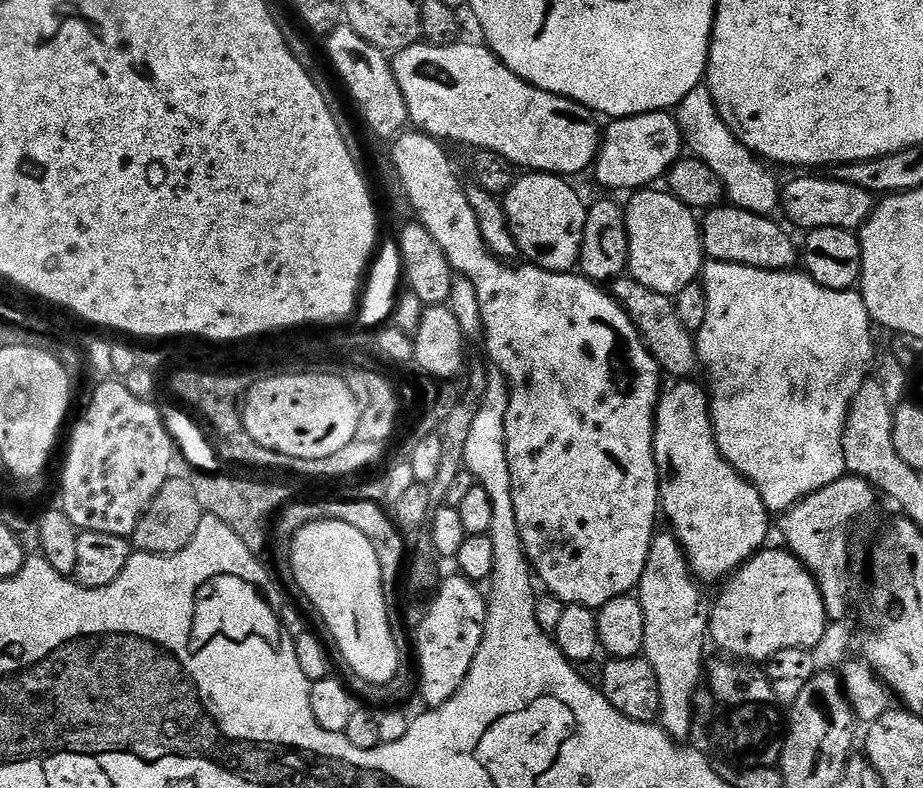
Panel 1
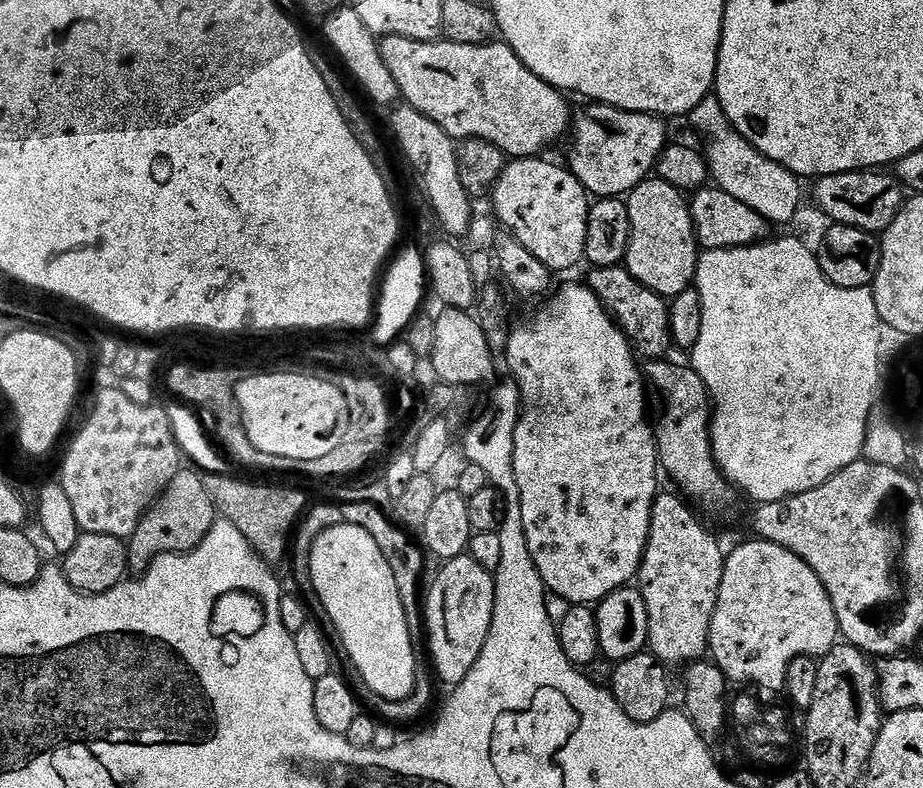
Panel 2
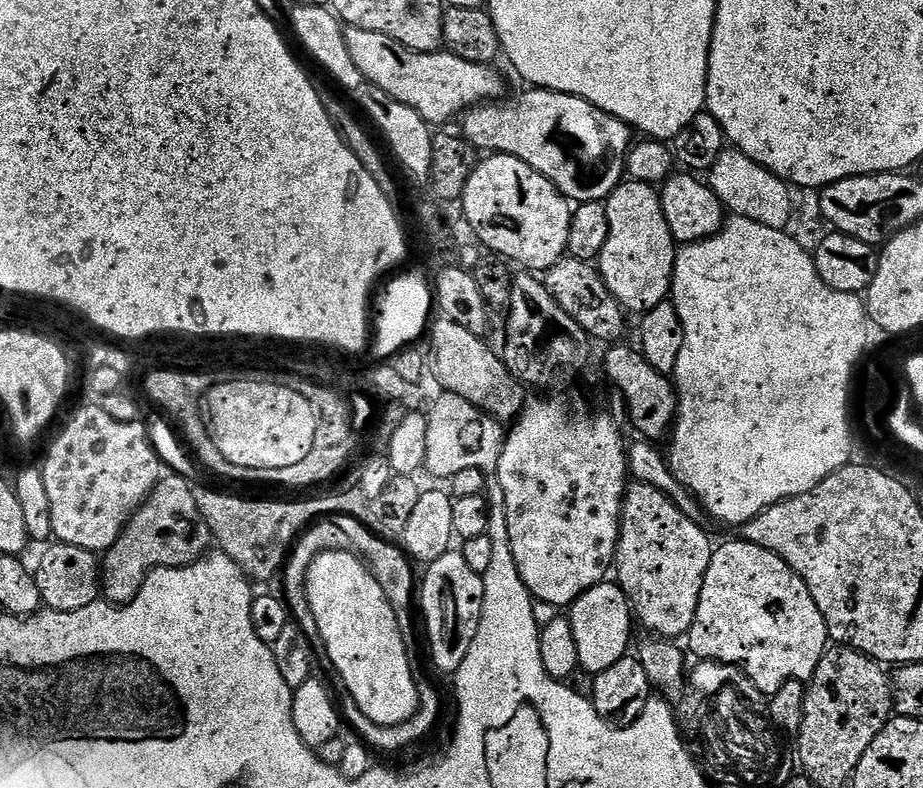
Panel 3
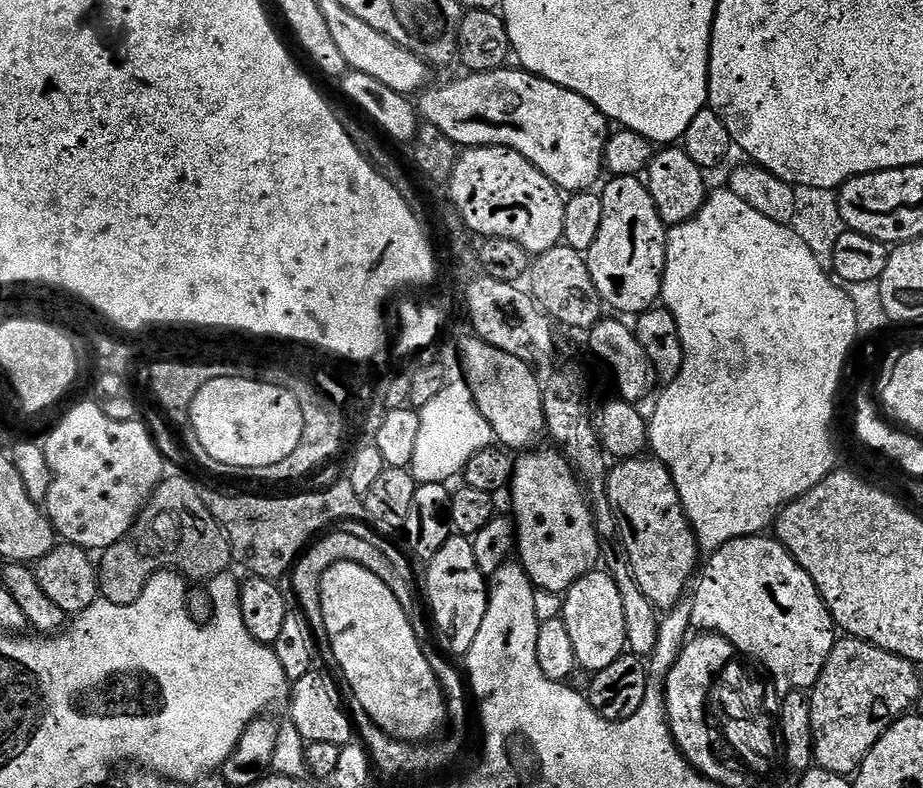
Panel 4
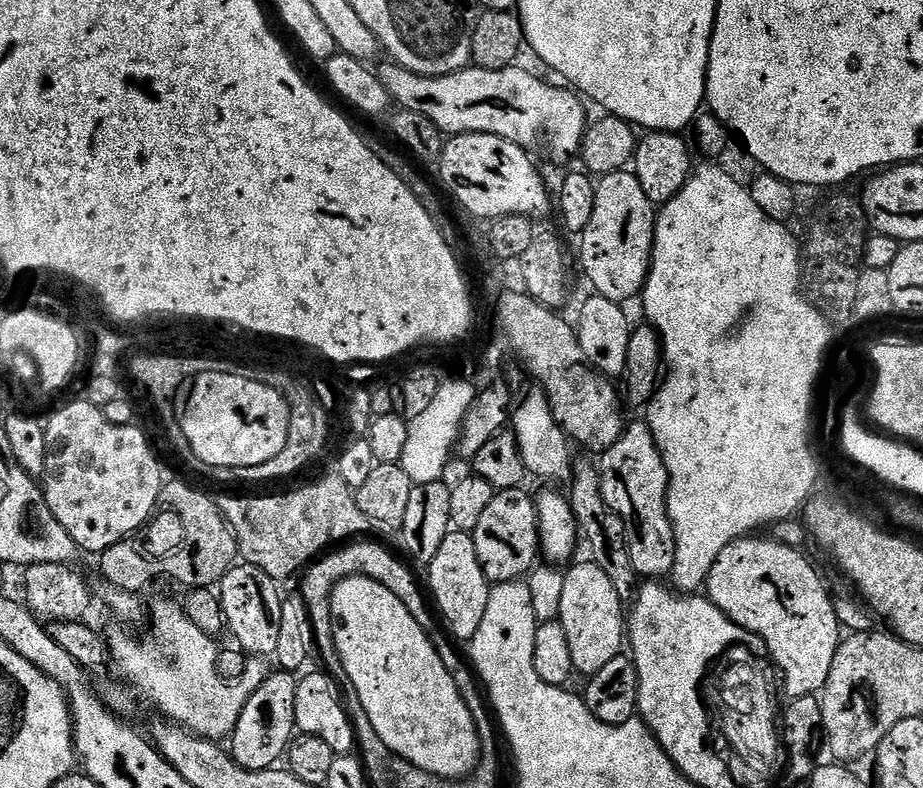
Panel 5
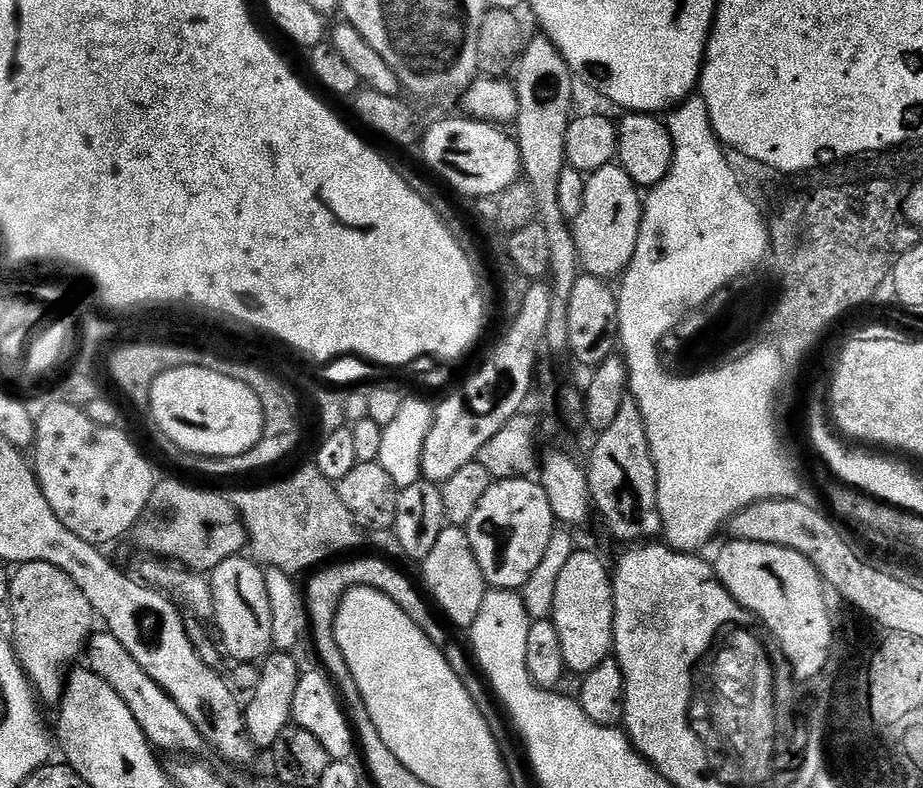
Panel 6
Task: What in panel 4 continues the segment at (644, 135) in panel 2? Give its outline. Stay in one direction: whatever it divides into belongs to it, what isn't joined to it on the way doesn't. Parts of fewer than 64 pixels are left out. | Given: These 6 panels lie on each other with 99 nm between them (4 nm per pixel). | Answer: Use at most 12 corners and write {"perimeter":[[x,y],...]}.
{"perimeter":[[516,66],[419,97],[461,149],[508,148],[597,187],[610,121]]}

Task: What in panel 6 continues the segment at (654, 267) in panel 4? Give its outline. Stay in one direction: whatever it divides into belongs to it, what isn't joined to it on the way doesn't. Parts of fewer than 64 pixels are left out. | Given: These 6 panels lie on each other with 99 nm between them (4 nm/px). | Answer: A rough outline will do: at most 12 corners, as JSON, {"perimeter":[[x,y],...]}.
{"perimeter":[[619,163],[586,179],[570,224],[579,267],[623,277],[638,246],[641,189]]}

